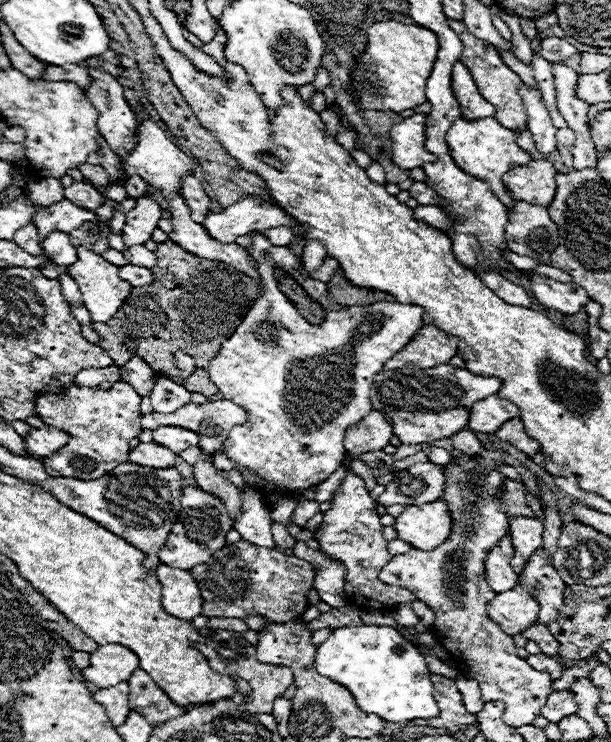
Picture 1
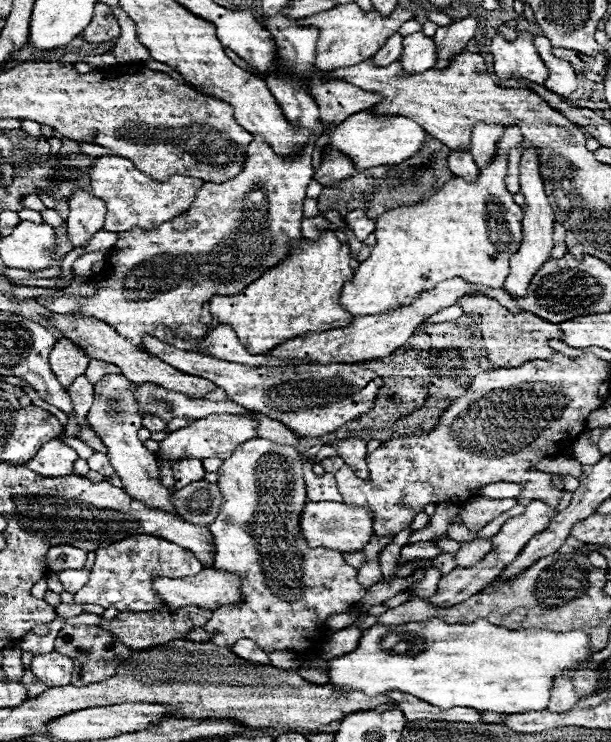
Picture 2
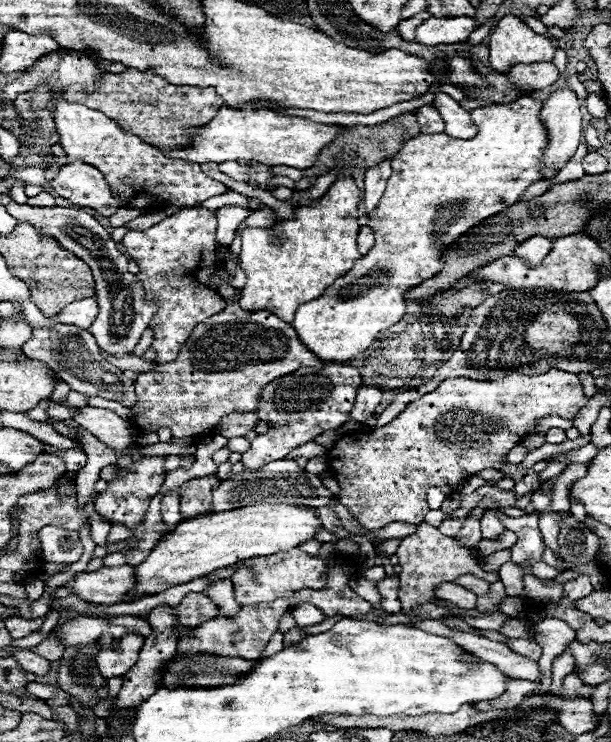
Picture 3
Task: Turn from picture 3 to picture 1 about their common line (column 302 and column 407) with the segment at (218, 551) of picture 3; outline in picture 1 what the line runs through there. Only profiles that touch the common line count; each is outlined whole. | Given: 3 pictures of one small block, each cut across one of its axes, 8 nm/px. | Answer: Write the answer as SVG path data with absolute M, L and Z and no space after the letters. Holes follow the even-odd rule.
M442 500L422 506L406 506L406 510L396 518L394 528L398 538L414 548L434 550L448 540L452 532L452 516L448 504Z

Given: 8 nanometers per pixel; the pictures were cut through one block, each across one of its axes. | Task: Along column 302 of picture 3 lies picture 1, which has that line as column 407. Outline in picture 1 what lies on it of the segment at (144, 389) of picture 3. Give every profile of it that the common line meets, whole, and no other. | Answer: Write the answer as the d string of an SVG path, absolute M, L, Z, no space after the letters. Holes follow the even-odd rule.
M424 326L414 340L402 352L398 352L392 360L384 364L382 370L402 370L402 368L434 368L438 364L446 364L452 356L458 354L458 338Z

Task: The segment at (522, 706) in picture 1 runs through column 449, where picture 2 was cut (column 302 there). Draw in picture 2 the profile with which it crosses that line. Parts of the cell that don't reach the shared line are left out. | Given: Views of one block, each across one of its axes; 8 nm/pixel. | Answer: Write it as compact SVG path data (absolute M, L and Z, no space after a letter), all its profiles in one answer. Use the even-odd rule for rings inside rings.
M254 438L246 444L240 444L230 456L230 460L224 460L218 474L218 486L222 488L226 502L220 508L218 518L208 526L216 544L214 568L240 576L240 590L244 598L236 606L222 606L214 610L212 618L204 628L218 630L212 640L214 644L226 644L226 648L230 648L234 640L250 638L264 652L310 652L314 648L317 650L318 648L313 646L318 646L318 636L322 634L326 620L332 614L346 612L348 606L358 602L366 590L356 582L358 570L346 564L342 552L326 548L308 548L306 540L300 534L298 522L306 504L306 490L298 450L294 446Z

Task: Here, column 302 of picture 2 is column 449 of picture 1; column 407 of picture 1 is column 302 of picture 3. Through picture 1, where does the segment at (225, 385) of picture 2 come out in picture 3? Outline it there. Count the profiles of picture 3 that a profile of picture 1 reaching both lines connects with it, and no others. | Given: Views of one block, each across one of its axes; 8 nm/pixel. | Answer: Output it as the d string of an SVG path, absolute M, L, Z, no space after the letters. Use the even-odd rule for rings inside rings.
M326 364L320 370L296 370L286 374L262 390L262 400L268 406L268 422L270 430L252 440L248 452L242 454L244 470L258 470L272 460L282 460L286 454L326 430L336 430L350 420L350 408L354 406L358 386L362 384L362 376L354 366L344 364Z

